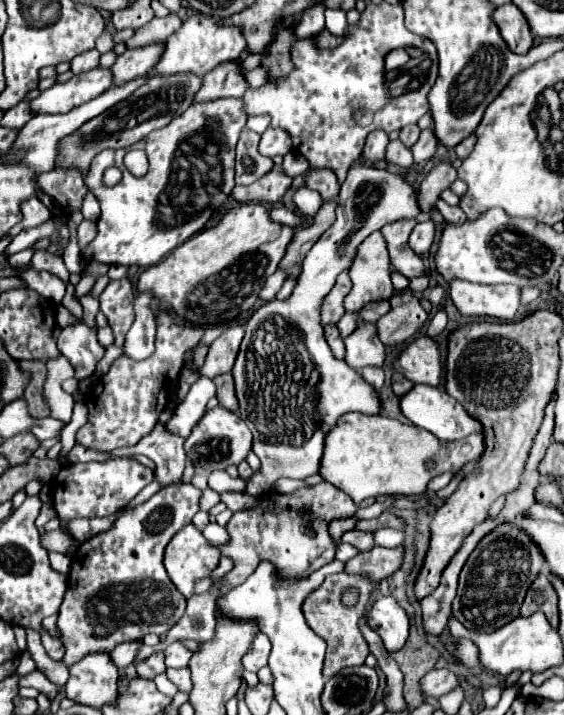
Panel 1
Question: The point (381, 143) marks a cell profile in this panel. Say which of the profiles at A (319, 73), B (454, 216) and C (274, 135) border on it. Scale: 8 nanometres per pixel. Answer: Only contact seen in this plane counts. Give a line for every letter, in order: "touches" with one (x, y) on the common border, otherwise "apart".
A: touches (366, 138)
B: apart
C: apart

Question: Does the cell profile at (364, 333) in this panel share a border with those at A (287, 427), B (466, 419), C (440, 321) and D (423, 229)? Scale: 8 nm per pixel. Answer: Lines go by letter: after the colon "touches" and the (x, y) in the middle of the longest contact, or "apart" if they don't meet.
A: touches (349, 365)
B: apart
C: apart
D: apart

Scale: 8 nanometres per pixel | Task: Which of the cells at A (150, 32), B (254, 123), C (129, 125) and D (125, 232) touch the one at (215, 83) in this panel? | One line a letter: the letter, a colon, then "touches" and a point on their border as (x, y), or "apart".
A: apart
B: apart
C: touches (197, 89)
D: touches (217, 99)

